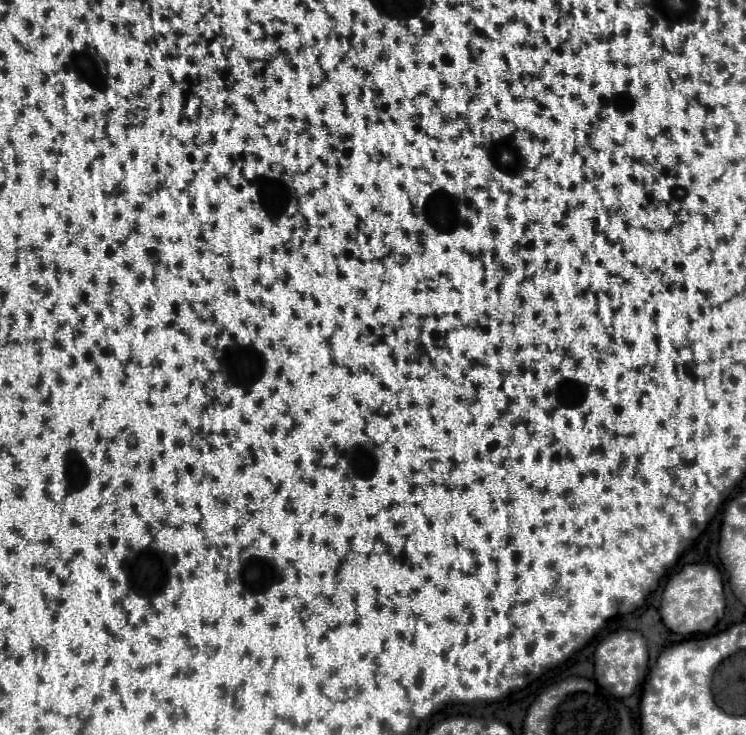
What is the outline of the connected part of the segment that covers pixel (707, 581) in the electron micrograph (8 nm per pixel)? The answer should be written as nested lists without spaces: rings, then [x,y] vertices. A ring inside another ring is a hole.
[[[687,564],[675,576],[671,576],[671,580],[663,590],[659,606],[663,624],[671,632],[681,636],[709,632],[723,618],[723,612],[725,612],[723,580],[719,570],[709,564]]]

